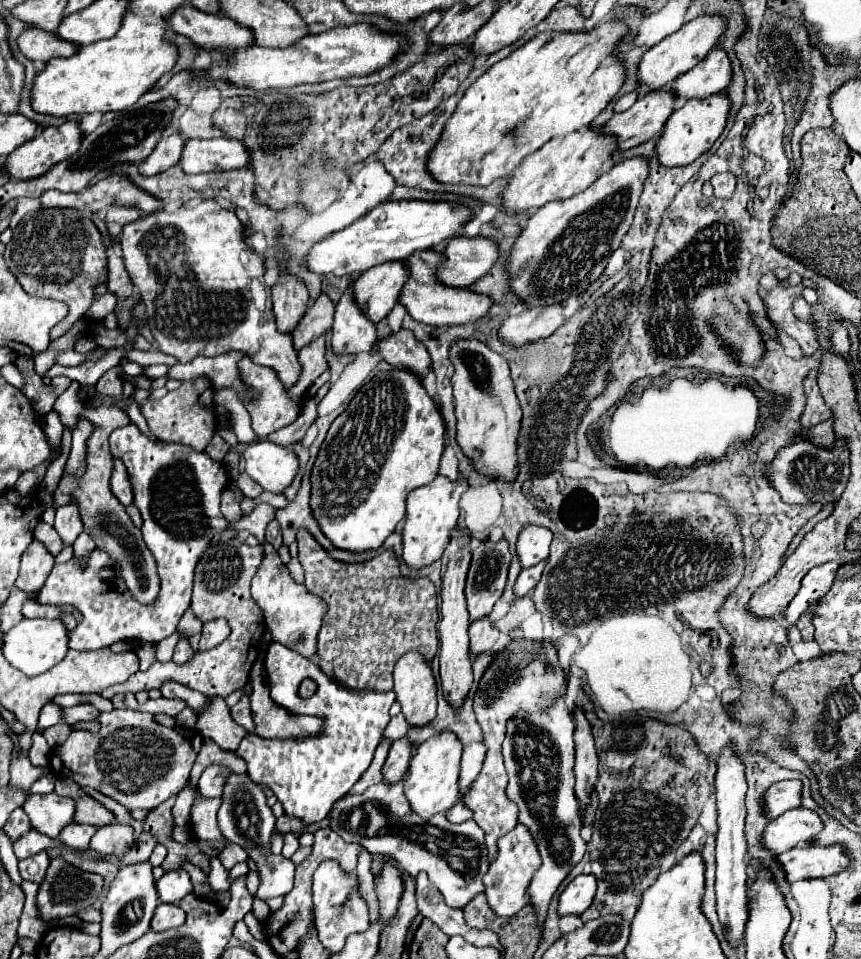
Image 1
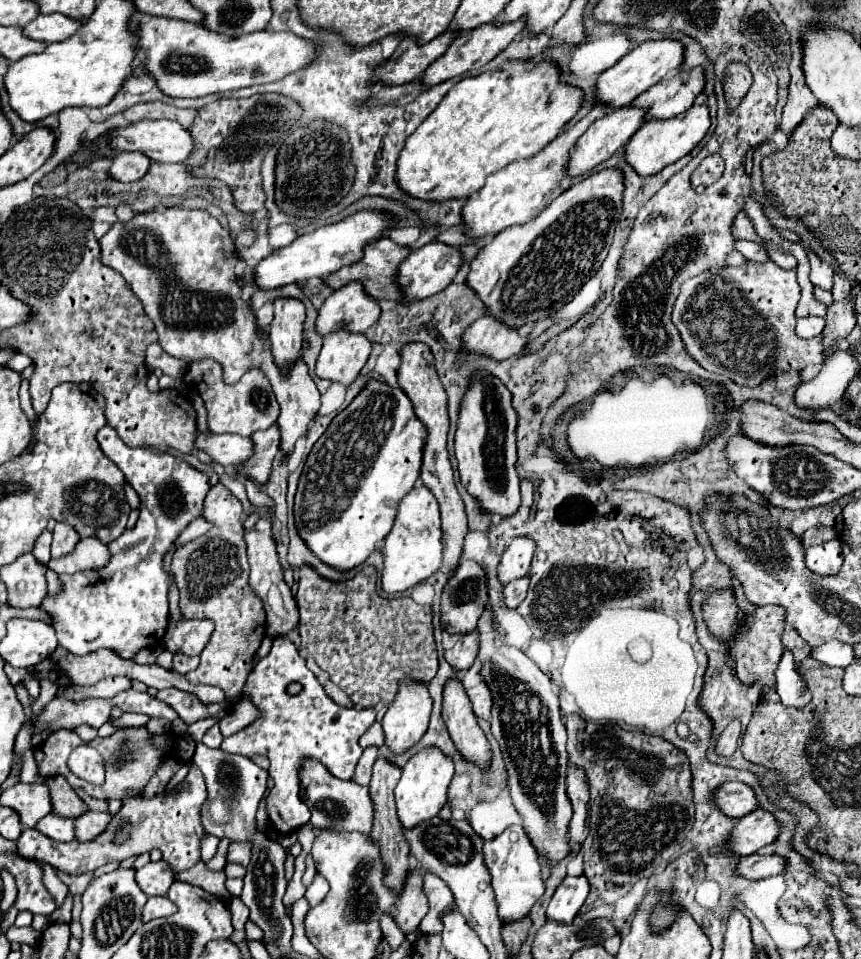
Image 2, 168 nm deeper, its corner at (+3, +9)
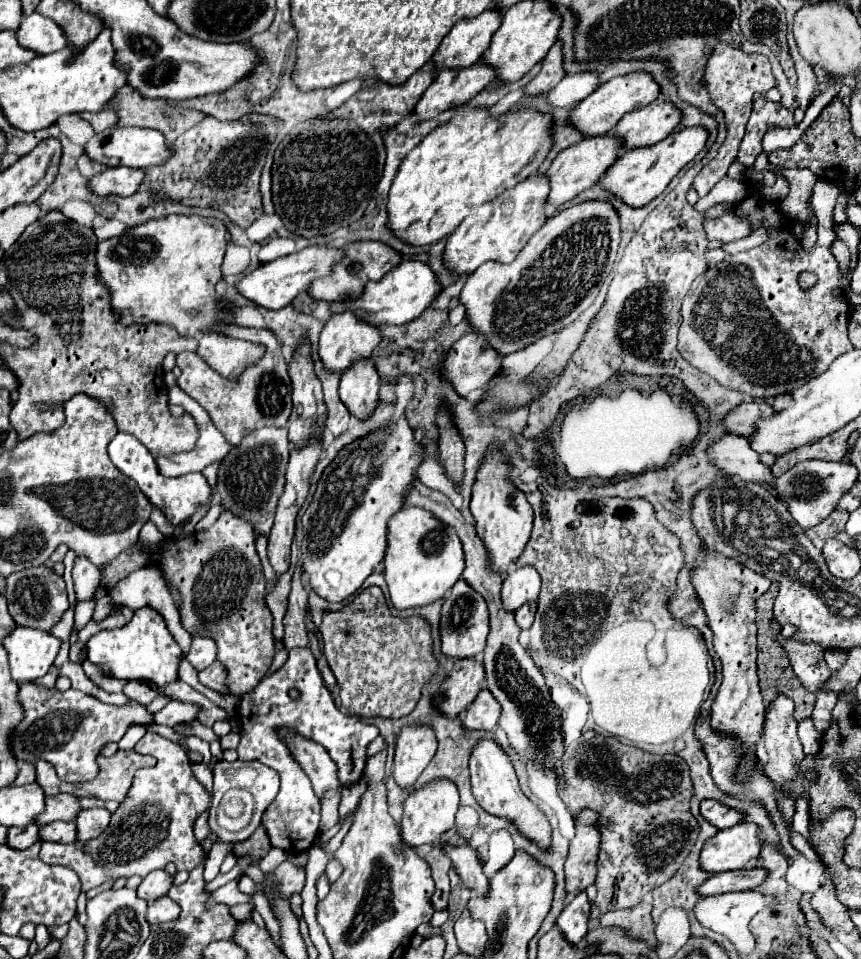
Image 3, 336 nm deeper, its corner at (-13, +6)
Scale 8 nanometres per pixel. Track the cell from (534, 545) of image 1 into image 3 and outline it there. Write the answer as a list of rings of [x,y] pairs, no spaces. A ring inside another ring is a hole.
[[[522,566],[510,572],[502,584],[502,602],[512,612],[518,610],[522,604],[538,598],[540,582],[540,574],[534,566]]]

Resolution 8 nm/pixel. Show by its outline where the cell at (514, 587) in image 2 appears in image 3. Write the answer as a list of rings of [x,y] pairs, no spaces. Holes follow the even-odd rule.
[[[530,602],[530,604],[524,604],[520,610],[516,610],[516,622],[520,624],[522,630],[526,630],[526,628],[532,626],[534,614],[536,614],[536,604],[538,602]]]

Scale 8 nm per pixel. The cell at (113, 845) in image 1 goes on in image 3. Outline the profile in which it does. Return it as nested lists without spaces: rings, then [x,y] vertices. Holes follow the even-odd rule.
[[[90,808],[90,810],[82,810],[76,816],[76,828],[78,828],[78,840],[80,842],[88,842],[92,838],[98,838],[110,824],[112,812],[108,812],[106,808]]]

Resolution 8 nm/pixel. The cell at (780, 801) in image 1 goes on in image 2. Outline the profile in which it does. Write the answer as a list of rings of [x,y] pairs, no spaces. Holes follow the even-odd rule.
[[[730,781],[716,789],[716,807],[720,813],[728,813],[728,817],[744,817],[752,813],[758,805],[754,791],[738,781]]]

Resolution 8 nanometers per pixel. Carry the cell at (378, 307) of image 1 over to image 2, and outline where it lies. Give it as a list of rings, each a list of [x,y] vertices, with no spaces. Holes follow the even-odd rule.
[[[352,281],[350,285],[346,285],[344,289],[334,291],[324,305],[318,309],[318,319],[316,319],[316,331],[326,337],[328,333],[332,333],[332,329],[344,329],[348,333],[366,333],[380,317],[380,307],[376,305],[376,301],[372,297],[368,297],[368,293],[364,293],[364,289]]]

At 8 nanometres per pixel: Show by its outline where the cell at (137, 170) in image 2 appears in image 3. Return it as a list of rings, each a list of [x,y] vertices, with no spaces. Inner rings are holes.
[[[108,168],[102,174],[96,174],[90,180],[90,188],[104,196],[104,194],[118,194],[118,196],[132,196],[138,192],[138,186],[144,180],[144,170],[140,168]]]

